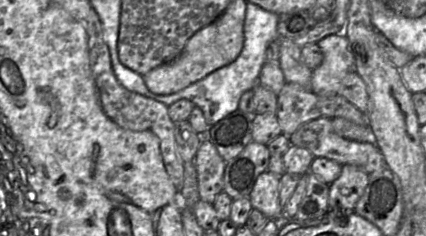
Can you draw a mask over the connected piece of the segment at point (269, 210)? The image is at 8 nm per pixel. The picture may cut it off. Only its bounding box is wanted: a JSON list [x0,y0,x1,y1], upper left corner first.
[249,170,290,220]

